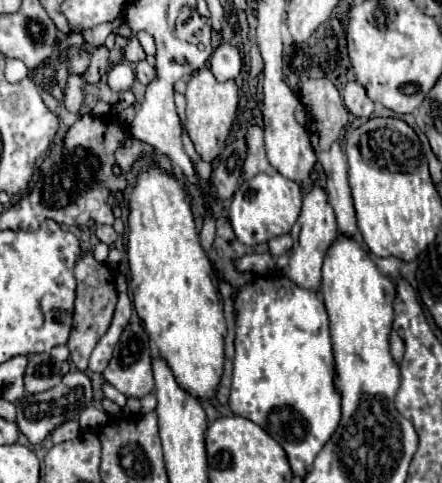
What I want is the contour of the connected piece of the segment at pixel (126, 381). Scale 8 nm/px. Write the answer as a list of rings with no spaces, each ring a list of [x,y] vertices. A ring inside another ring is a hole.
[[[129,324],[125,328],[103,378],[127,398],[143,398],[153,392],[155,382],[151,372],[151,348],[147,332],[141,324]]]

